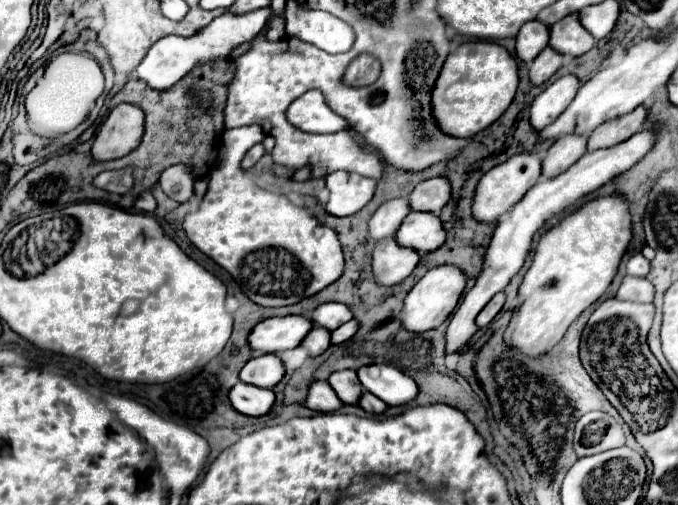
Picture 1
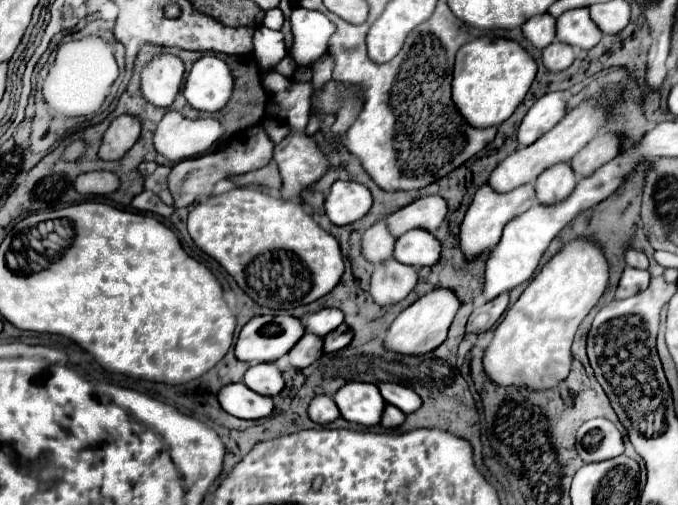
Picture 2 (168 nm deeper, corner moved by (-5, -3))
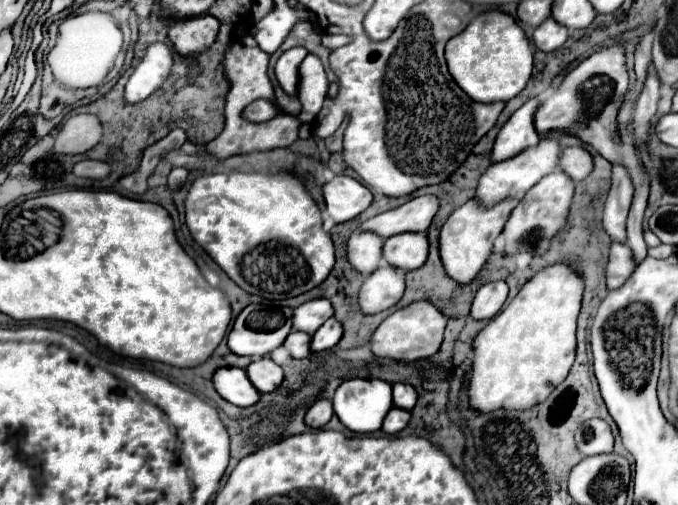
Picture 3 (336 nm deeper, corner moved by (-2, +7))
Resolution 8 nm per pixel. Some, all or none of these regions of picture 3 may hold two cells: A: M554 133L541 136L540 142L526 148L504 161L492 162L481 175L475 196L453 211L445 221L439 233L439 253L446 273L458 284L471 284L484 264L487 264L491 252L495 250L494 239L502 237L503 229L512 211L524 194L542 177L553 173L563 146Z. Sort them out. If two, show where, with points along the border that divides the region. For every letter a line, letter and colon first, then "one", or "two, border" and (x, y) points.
A: two, border (475, 195), (478, 201), (487, 207), (501, 201), (506, 196), (518, 196), (520, 198)

